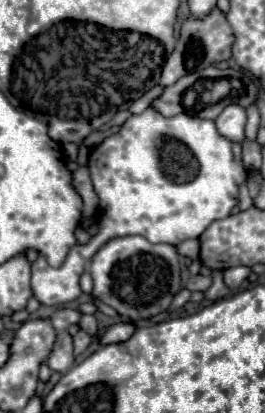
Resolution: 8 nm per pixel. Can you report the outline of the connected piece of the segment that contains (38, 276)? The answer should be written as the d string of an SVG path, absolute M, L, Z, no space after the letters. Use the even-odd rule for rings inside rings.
M146 109L140 115L130 115L116 135L106 137L88 157L90 179L94 181L94 191L100 199L98 207L104 215L98 215L98 233L90 235L88 243L74 245L60 267L50 267L46 257L40 255L31 265L31 289L34 297L42 305L62 305L74 301L80 291L80 275L84 273L86 263L92 255L116 237L140 235L150 243L170 243L178 247L186 239L198 239L212 221L228 217L238 205L240 185L246 181L244 165L234 157L232 143L222 137L214 121L190 117L180 113L176 117L164 117Z

